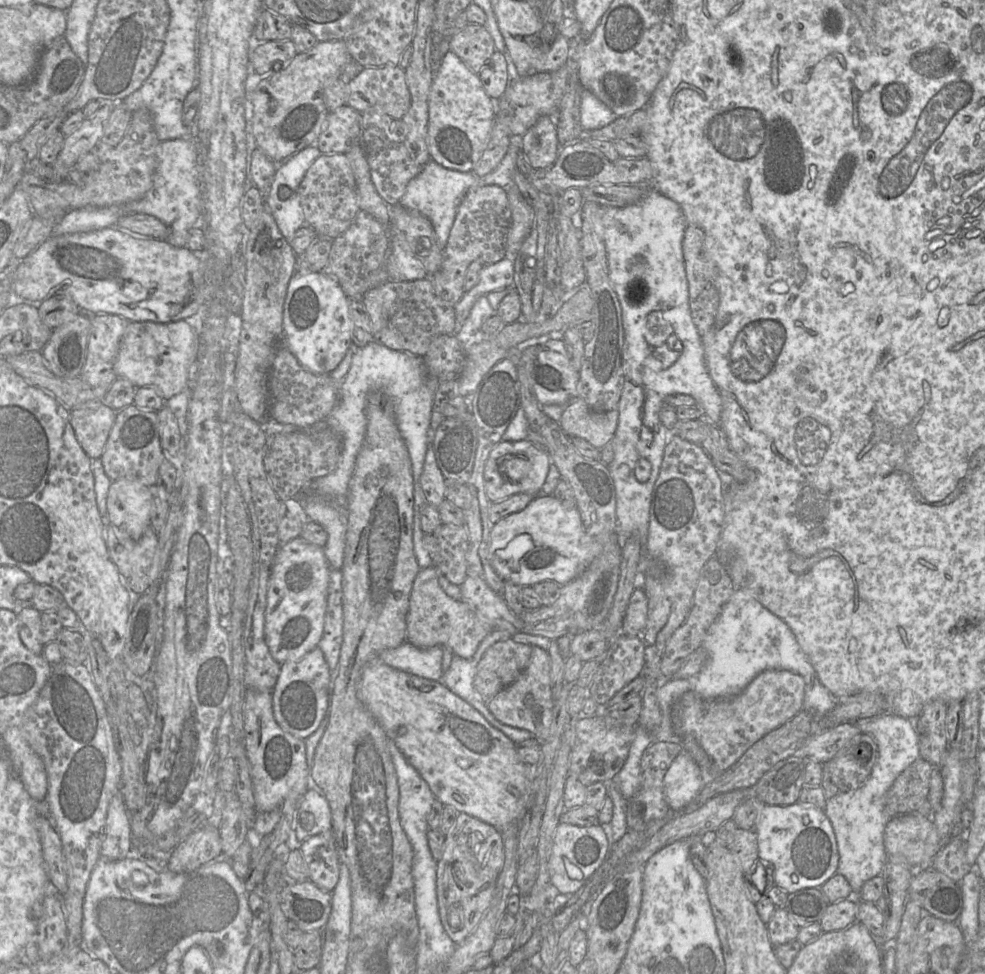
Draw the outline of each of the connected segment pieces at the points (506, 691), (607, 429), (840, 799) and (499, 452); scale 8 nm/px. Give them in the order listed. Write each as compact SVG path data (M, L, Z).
M533 646L525 670L513 683L496 694L487 703L487 708L502 724L529 731L535 739L544 742L550 734L552 710L555 703L552 697L550 670L549 653L538 646Z
M579 397L571 399L559 422L570 438L578 437L593 447L602 449L613 439L618 426L618 409L608 412L594 412Z
M883 713L883 714L874 716L874 717L864 718L864 719L857 720L855 722L848 722L848 723L855 723L859 727L860 731L866 733L867 735L871 736L875 740L877 747L878 747L877 760L871 771L871 774L869 775L869 777L866 779L866 781L862 785L860 785L854 791L839 793L836 796L834 796L833 798L828 799L826 801L824 811L831 822L831 825L834 829L835 836L836 836L836 842L837 842L838 853L839 853L839 863L838 863L838 868L837 868L837 874L841 874L847 879L848 883L850 884L850 886L852 888L853 894L858 897L863 884L875 876L880 876L882 869L887 861L887 853L886 853L885 846L884 846L884 830L885 830L885 826L890 818L885 811L886 794L887 794L888 790L891 788L891 786L893 785L896 778L908 766L910 766L915 760L917 760L920 757L920 751L919 751L919 738L918 738L918 733L915 729L915 722L908 718L897 716L897 715L894 715L891 713Z
M527 440L501 441L490 452L484 467L484 487L491 503L519 493L538 496L545 483L551 459L546 450L540 450Z

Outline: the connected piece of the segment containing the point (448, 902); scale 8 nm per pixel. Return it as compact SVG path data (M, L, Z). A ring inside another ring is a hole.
M459 813L445 836L443 855L437 862L437 898L444 930L457 945L475 930L490 908L504 865L501 831L477 818Z

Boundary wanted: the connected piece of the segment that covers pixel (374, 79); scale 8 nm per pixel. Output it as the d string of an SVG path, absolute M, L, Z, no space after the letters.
M399 65L365 67L348 86L347 105L360 113L376 110L401 118L411 105L405 70Z

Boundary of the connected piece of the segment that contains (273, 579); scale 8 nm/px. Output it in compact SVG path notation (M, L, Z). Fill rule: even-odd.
M301 537L280 545L268 580L264 623L265 642L278 663L298 661L318 646L324 627L330 568L321 546L311 544Z

